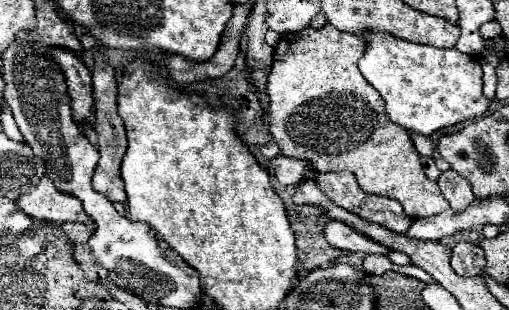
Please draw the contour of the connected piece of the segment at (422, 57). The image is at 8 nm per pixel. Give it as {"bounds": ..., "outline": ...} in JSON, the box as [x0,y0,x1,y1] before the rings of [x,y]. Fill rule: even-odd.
{"bounds":[358,32,490,136],"outline":[[[364,32],[366,52],[358,62],[362,76],[378,90],[386,102],[386,112],[394,124],[416,130],[424,136],[440,128],[482,116],[490,100],[482,96],[480,60],[456,48],[436,48],[400,40],[388,32]]]}

